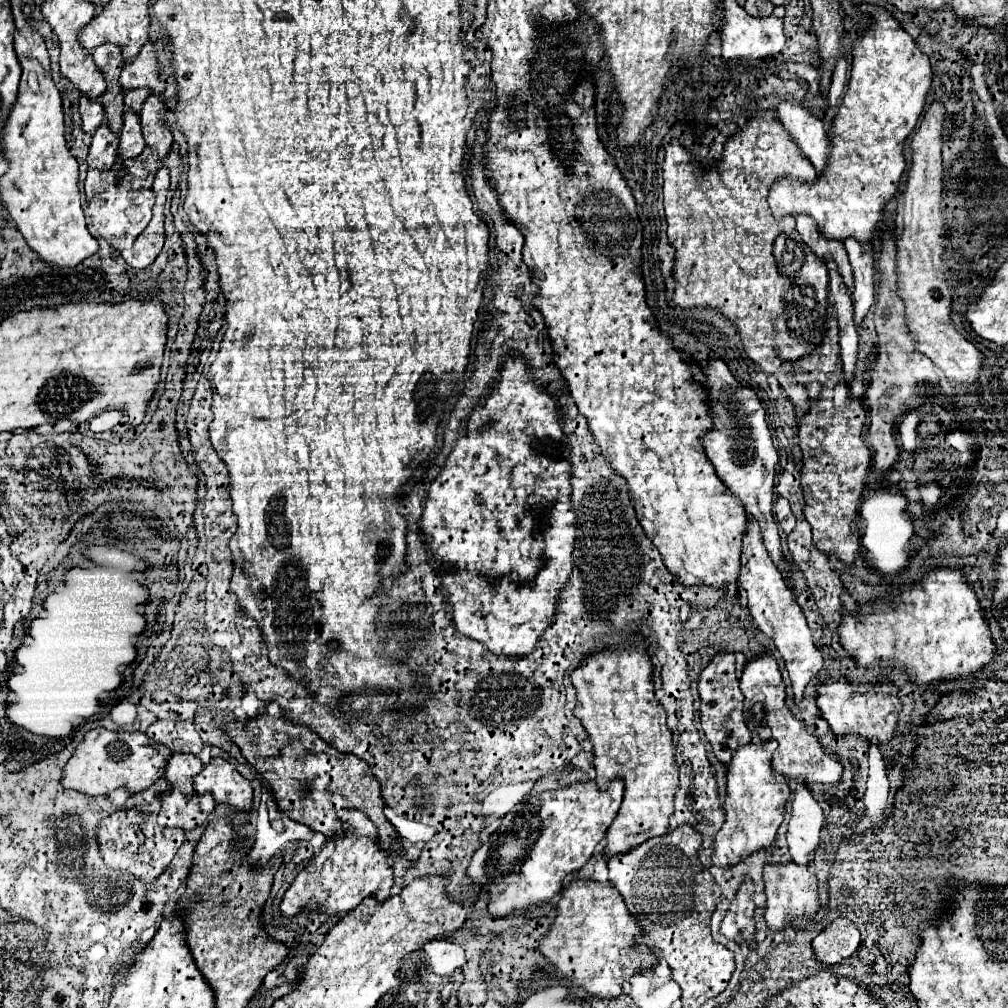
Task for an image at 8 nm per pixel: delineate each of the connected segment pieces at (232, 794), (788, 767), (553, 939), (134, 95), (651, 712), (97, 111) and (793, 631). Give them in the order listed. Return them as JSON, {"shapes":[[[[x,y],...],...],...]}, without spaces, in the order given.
{"shapes":[[[[222,757],[210,759],[200,775],[196,775],[194,789],[198,795],[212,793],[216,803],[230,803],[234,809],[242,809],[242,815],[248,815],[248,809],[252,807],[250,783]]],[[[760,655],[760,657],[754,657],[750,659],[746,665],[744,665],[744,671],[742,671],[742,677],[740,677],[740,689],[744,693],[744,719],[746,719],[746,725],[752,733],[758,733],[760,739],[776,739],[778,741],[778,749],[774,751],[772,758],[772,767],[776,771],[776,775],[784,775],[784,777],[794,777],[794,779],[800,779],[804,783],[838,783],[840,781],[840,775],[842,775],[842,765],[838,761],[838,757],[834,753],[828,753],[818,737],[814,733],[808,733],[808,729],[804,727],[804,723],[800,719],[796,719],[790,709],[786,707],[786,687],[784,687],[784,681],[782,681],[782,675],[778,671],[778,663],[774,661],[772,655]]],[[[570,879],[560,891],[560,901],[556,905],[556,921],[540,943],[542,955],[554,963],[558,973],[566,975],[574,985],[580,985],[584,991],[600,997],[612,999],[622,993],[624,975],[630,971],[630,977],[642,969],[642,951],[638,937],[642,935],[642,927],[628,913],[624,899],[612,887],[612,883],[598,883],[592,879]]],[[[142,87],[142,89],[132,89],[132,91],[126,93],[124,103],[126,103],[128,109],[140,113],[140,107],[142,107],[142,103],[144,103],[144,99],[146,99],[148,95],[150,95],[150,91],[148,91],[146,87]]],[[[636,641],[634,645],[620,645],[616,649],[604,647],[594,651],[580,667],[570,673],[572,685],[578,695],[578,703],[574,715],[582,721],[594,745],[594,767],[596,767],[596,783],[608,785],[612,779],[620,777],[626,783],[622,807],[612,821],[606,833],[606,855],[614,857],[630,851],[632,847],[644,843],[650,837],[668,833],[668,817],[674,813],[674,793],[678,791],[678,763],[674,757],[672,731],[666,725],[666,711],[654,697],[654,665],[648,657],[648,645],[644,641]]],[[[80,99],[80,115],[82,115],[82,127],[84,131],[92,133],[100,123],[104,121],[104,107],[100,99]]],[[[748,515],[748,527],[746,535],[742,539],[742,557],[740,557],[740,577],[738,585],[748,593],[748,611],[758,623],[760,631],[764,631],[778,647],[786,671],[792,681],[794,689],[794,701],[800,703],[806,685],[810,679],[822,669],[822,653],[816,649],[812,641],[812,633],[806,625],[806,617],[802,609],[798,607],[792,589],[788,587],[788,581],[780,575],[780,569],[772,563],[762,539],[760,539],[760,527],[756,527],[756,519]]]]}

